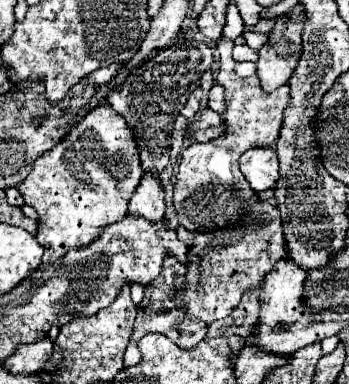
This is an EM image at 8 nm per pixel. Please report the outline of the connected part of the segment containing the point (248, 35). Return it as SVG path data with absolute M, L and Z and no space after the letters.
M244 31L243 36L248 46L254 50L259 50L268 41L268 35L264 33Z

